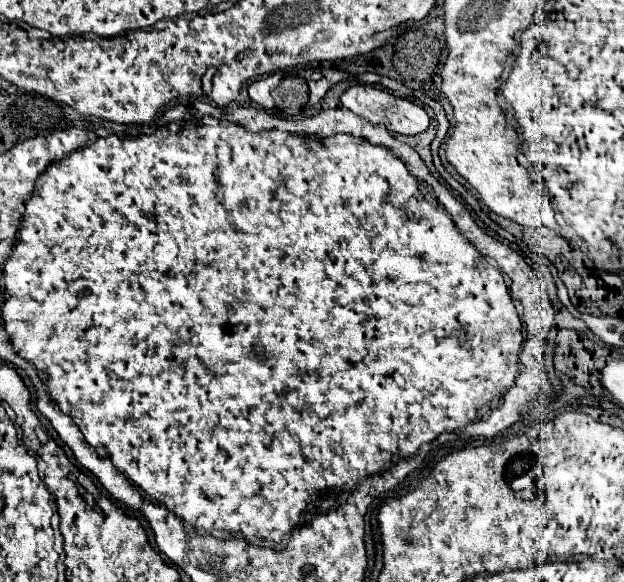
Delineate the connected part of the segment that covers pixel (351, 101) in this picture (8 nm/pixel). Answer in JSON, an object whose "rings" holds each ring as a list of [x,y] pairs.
{"rings":[[[357,84],[357,86],[351,86],[347,92],[343,92],[341,104],[351,112],[355,112],[357,116],[367,118],[371,124],[385,124],[385,128],[391,134],[419,134],[429,128],[429,116],[421,106],[367,84]]]}

